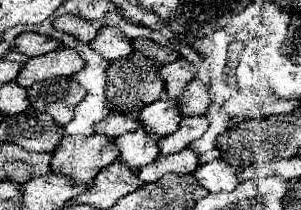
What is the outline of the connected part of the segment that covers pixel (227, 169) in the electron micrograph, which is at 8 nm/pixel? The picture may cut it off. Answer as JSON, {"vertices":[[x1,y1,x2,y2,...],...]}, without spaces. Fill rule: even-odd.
{"vertices":[[212,161,198,167,194,171,194,177,210,193,226,193,238,185,238,177,236,177,238,173,240,173,238,169,234,169,224,161]]}

